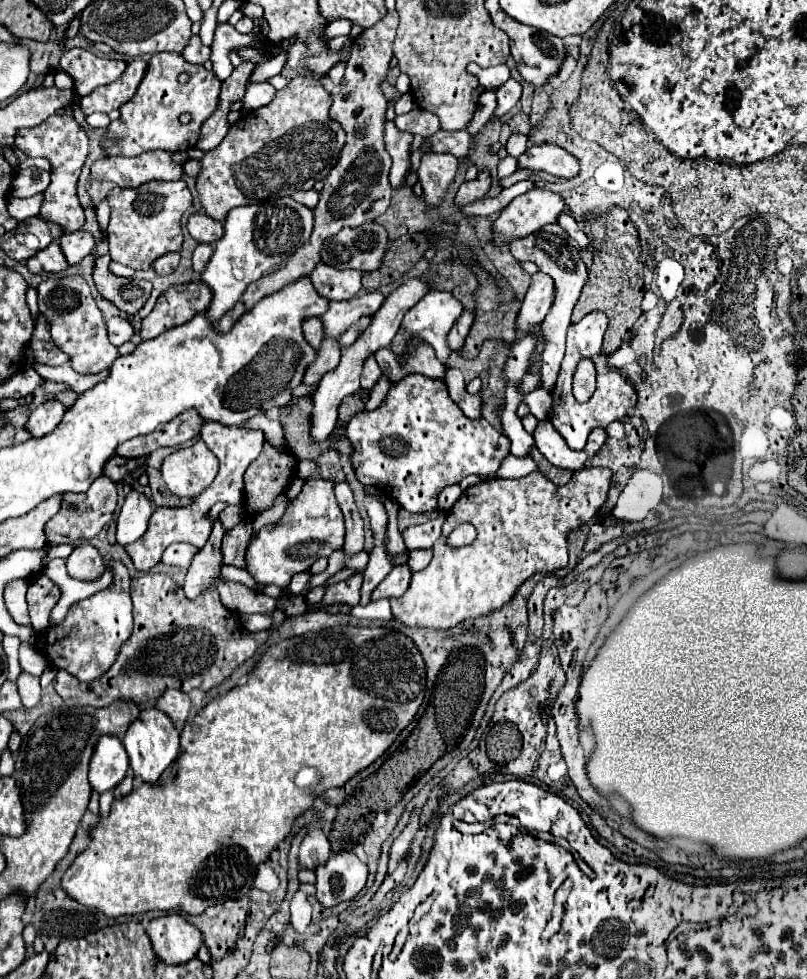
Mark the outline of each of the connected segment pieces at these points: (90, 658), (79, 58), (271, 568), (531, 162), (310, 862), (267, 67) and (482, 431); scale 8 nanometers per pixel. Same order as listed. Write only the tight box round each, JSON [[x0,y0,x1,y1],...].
[[39,562,133,682],[61,48,127,96],[247,478,345,588],[517,144,579,178],[299,830,331,870],[249,54,285,82],[347,374,509,514]]

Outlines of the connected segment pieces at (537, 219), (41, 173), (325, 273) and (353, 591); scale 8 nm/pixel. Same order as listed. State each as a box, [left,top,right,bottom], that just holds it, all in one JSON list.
[[493,188,567,246],[11,168,49,198],[309,262,361,300],[309,576,363,612]]

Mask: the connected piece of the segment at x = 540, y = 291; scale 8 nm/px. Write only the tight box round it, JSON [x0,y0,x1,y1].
[517,272,555,330]

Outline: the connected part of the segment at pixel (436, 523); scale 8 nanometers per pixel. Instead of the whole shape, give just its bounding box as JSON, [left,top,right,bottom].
[403,510,447,552]

